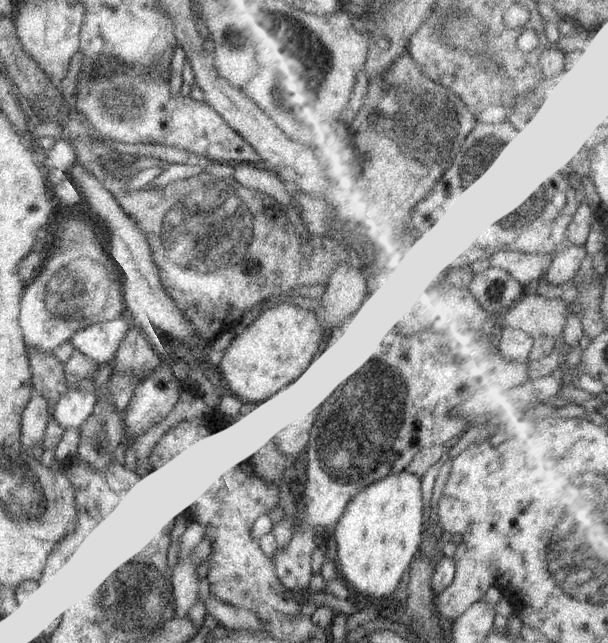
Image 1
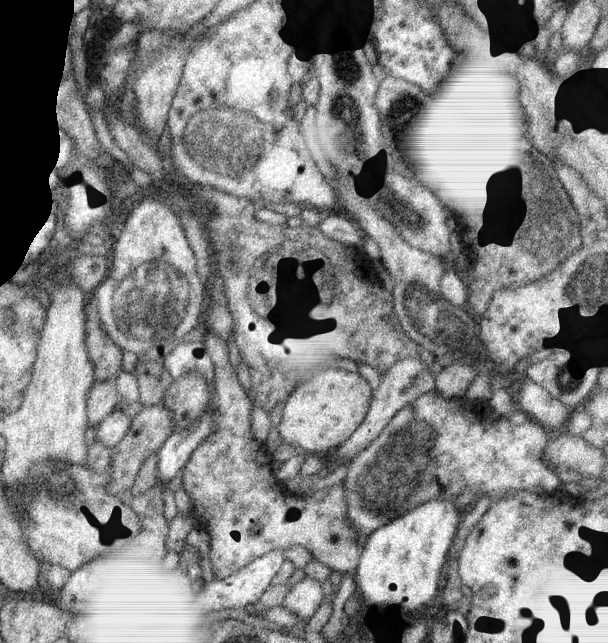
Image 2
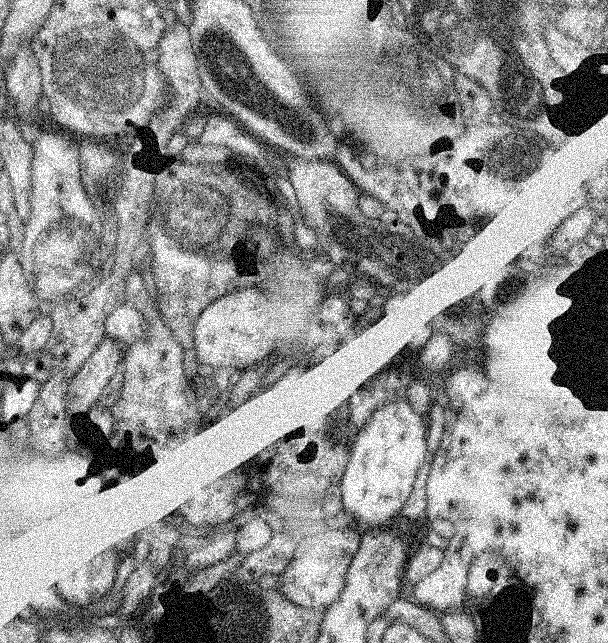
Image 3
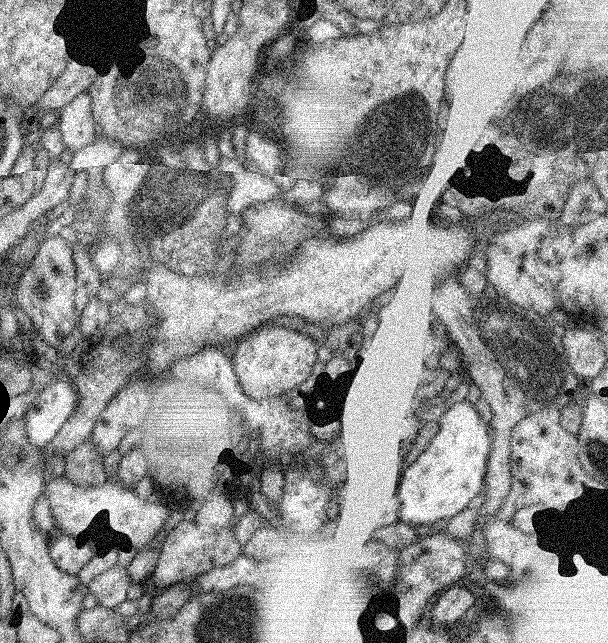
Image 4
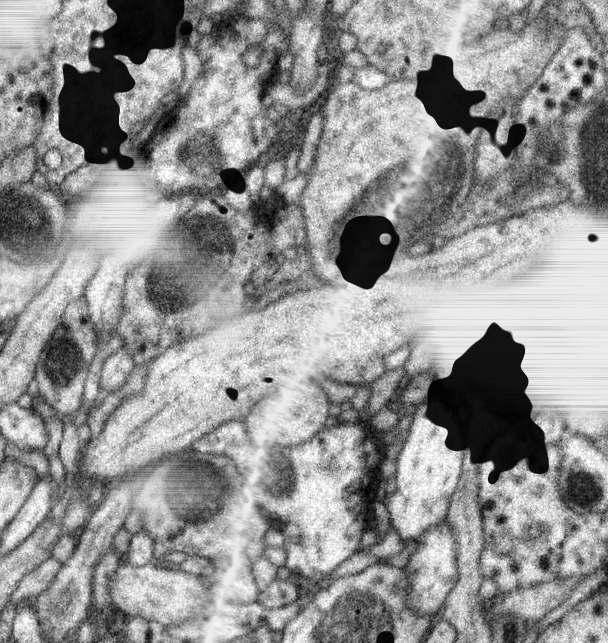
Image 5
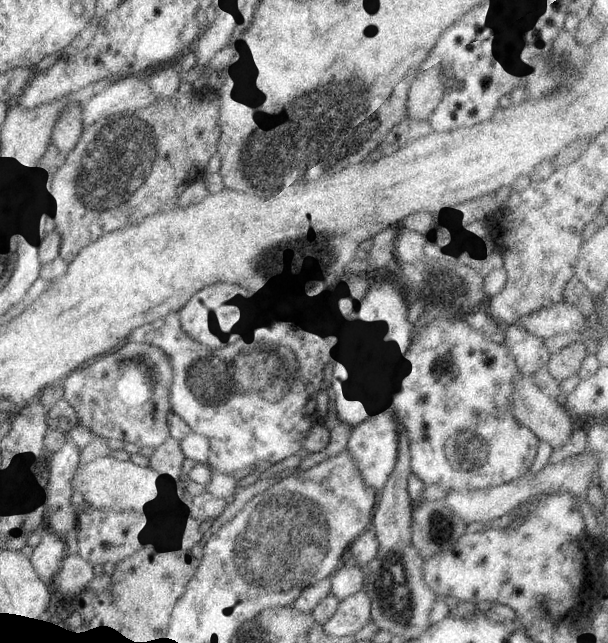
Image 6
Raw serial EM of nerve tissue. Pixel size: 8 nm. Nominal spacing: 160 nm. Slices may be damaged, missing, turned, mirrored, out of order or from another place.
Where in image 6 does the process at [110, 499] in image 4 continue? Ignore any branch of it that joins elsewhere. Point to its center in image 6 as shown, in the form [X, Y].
[108, 485]

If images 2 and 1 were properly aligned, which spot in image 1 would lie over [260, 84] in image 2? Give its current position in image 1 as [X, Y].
[152, 44]

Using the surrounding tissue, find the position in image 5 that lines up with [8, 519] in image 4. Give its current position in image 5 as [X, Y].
[24, 587]

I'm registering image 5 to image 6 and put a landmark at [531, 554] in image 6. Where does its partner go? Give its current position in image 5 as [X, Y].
[607, 638]

